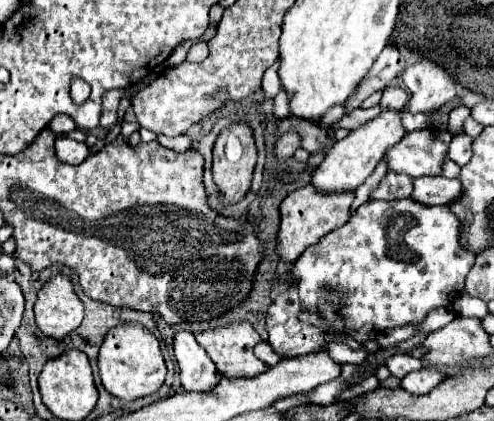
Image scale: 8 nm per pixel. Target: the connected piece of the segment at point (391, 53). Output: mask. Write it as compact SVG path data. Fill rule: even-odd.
M387 45L379 59L373 63L371 71L363 77L363 83L359 83L359 87L355 89L355 95L351 95L351 99L347 99L345 103L345 115L349 115L353 109L359 109L361 103L375 91L383 91L383 87L397 77L399 71L405 69L405 61L399 55L399 49L393 45Z

